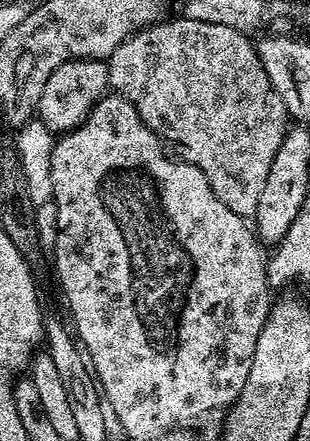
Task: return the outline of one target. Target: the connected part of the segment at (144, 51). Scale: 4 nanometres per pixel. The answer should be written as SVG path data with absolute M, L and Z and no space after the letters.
M183 16L169 17L162 22L155 22L152 26L131 34L125 42L118 44L118 48L107 58L108 85L115 93L120 94L142 116L144 126L150 128L159 136L165 147L172 146L171 153L181 162L189 162L194 168L198 168L206 176L210 188L214 188L214 196L230 208L238 216L246 220L251 219L258 208L258 200L262 197L262 184L266 184L266 175L270 173L270 164L274 164L274 156L278 156L278 148L282 148L282 140L290 128L290 119L286 104L282 104L282 96L274 92L274 84L270 84L270 76L266 76L266 68L262 68L262 60L258 56L253 39L249 35L238 32L234 28L226 28L226 24L206 24L203 20L190 20Z

